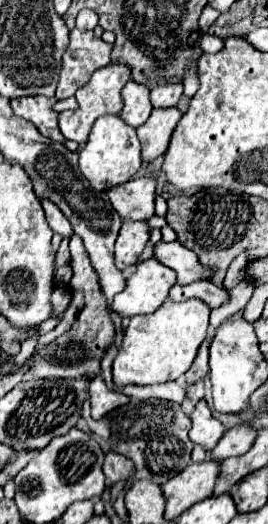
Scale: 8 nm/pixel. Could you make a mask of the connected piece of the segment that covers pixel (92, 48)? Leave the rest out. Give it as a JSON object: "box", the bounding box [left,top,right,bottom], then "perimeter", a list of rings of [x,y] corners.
{"box":[55,30,113,100],"perimeter":[[[75,30],[71,34],[69,48],[63,54],[63,68],[59,74],[59,86],[55,96],[59,100],[75,96],[75,92],[89,82],[95,70],[111,62],[111,50],[113,44],[95,38],[93,32]]]}

